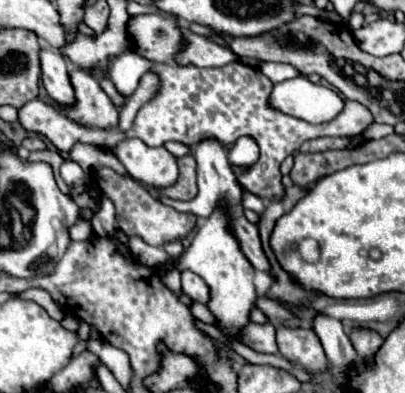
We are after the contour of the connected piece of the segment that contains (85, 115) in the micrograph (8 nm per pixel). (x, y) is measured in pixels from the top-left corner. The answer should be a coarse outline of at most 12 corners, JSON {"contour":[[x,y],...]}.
{"contour":[[72,70],[78,124],[118,126],[98,80]]}

